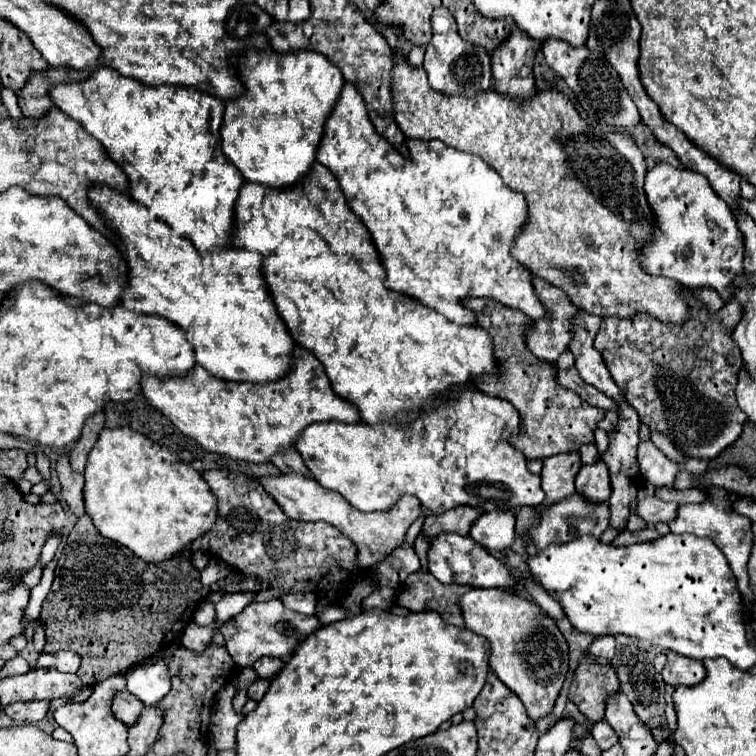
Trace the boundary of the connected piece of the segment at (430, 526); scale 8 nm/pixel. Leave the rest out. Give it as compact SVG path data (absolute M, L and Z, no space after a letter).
M455 507L451 511L445 511L441 515L427 515L425 523L423 523L423 531L427 535L427 539L433 539L439 531L455 531L461 535L469 533L471 523L481 515L479 507Z

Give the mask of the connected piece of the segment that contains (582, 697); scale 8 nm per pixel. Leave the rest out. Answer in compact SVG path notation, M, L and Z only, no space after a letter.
M583 653L569 689L569 701L575 703L591 723L597 723L603 719L605 697L615 691L619 691L619 681L613 667Z

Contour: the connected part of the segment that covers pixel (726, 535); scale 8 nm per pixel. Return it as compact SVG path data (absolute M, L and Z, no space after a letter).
M695 485L695 489L705 491L709 497L699 505L679 507L677 517L673 521L669 521L671 533L691 533L697 537L709 537L723 551L723 555L729 561L733 575L737 577L737 587L739 587L739 593L743 597L743 611L749 615L751 611L749 607L755 603L755 595L749 589L749 575L747 575L747 561L749 561L749 553L751 553L753 541L755 541L755 537L751 533L751 519L735 513L735 509L733 509L733 503L737 497L735 493L729 493L729 491L725 491L721 487L713 487L713 485L707 485L707 487Z

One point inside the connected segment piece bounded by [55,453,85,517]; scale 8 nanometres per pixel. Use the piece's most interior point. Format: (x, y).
(72, 482)

